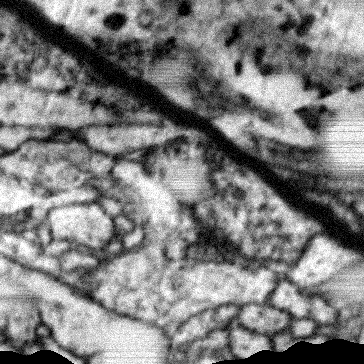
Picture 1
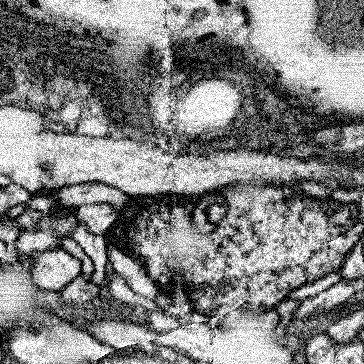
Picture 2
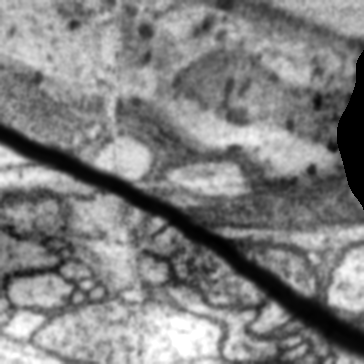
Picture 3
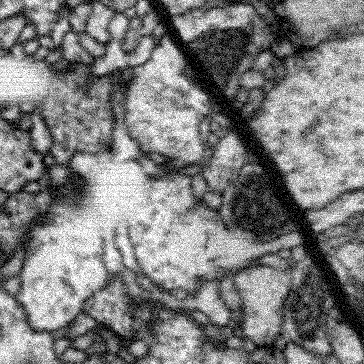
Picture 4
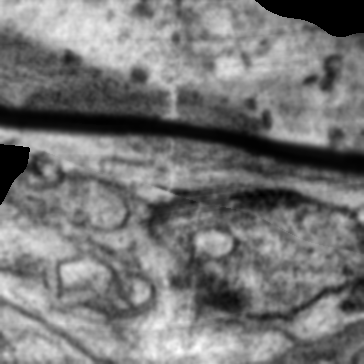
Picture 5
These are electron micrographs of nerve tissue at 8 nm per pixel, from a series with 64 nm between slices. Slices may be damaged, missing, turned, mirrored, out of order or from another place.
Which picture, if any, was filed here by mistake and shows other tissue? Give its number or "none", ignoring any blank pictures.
4

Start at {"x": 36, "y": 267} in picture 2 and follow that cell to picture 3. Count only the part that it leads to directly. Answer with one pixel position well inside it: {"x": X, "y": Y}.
{"x": 50, "y": 290}

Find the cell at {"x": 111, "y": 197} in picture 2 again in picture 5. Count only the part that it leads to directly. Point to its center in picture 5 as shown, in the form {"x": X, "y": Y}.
{"x": 143, "y": 238}

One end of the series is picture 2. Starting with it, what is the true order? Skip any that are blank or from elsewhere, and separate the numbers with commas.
2, 5, 1, 3

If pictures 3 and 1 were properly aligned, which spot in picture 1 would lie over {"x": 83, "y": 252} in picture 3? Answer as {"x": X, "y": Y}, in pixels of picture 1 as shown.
{"x": 132, "y": 191}

